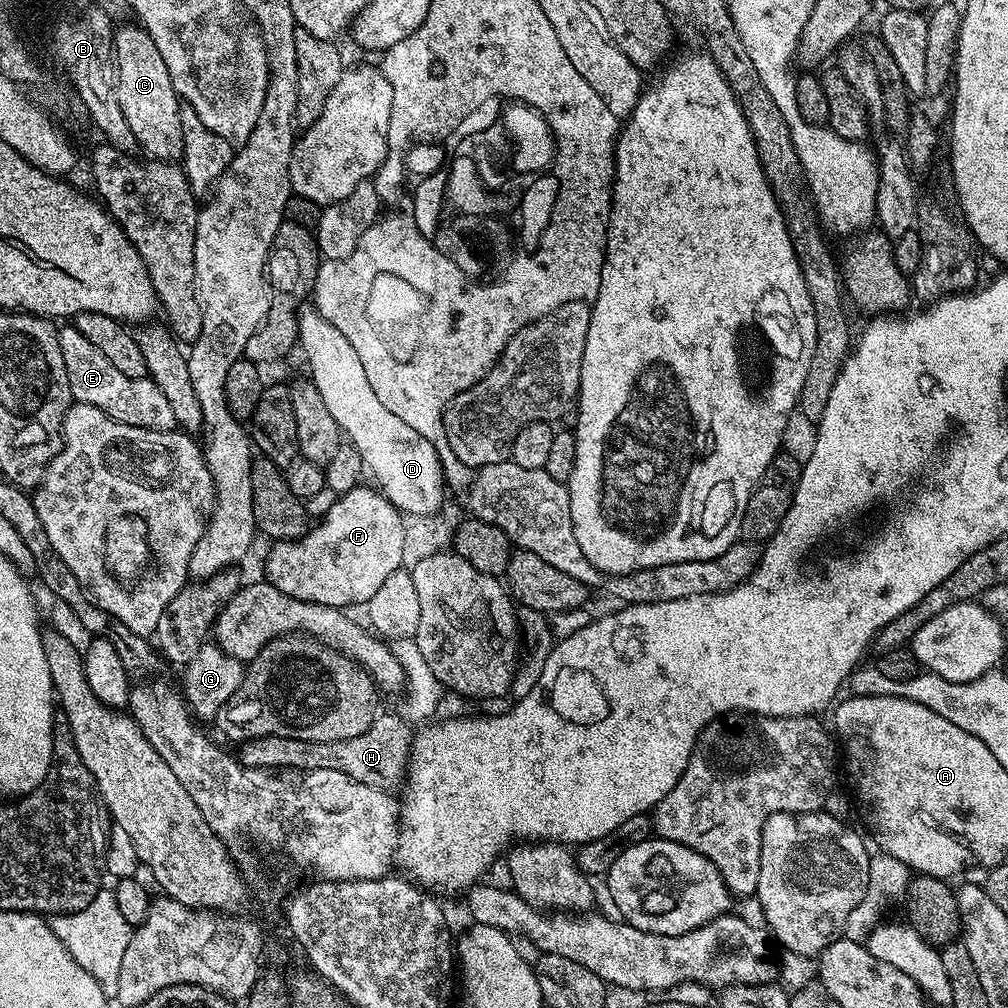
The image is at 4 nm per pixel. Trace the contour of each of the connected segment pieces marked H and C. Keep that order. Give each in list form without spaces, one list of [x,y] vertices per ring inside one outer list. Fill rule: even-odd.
[[[377,713],[370,726],[355,738],[339,739],[338,742],[306,742],[304,739],[282,737],[282,750],[260,752],[260,768],[285,769],[330,769],[338,770],[361,784],[383,790],[392,790],[405,779],[411,759],[413,729],[394,714]]]
[[[147,27],[120,28],[114,32],[114,67],[117,86],[118,106],[134,134],[136,144],[149,152],[156,162],[176,162],[184,154],[184,135],[180,121],[181,99],[177,96],[170,82],[170,70],[166,70],[166,62],[162,62],[162,54],[158,54],[158,46],[154,46],[154,38],[150,38]]]

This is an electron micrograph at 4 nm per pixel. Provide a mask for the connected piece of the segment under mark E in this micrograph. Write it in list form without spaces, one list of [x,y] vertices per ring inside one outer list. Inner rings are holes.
[[[74,326],[58,332],[62,359],[70,382],[70,394],[77,404],[89,404],[126,426],[138,426],[155,432],[171,432],[177,427],[174,413],[158,386],[147,378],[126,378]]]

